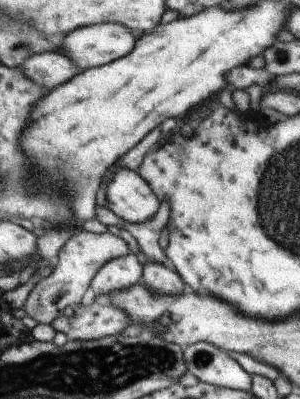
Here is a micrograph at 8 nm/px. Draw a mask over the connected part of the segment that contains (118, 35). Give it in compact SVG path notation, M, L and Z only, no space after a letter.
M119 23L82 26L61 37L59 49L82 69L110 63L128 55L135 45L132 31Z

